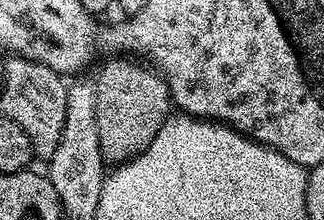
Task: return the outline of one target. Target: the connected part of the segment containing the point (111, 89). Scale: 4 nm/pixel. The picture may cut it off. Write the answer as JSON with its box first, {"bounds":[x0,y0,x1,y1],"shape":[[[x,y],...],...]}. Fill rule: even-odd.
{"bounds":[94,56,173,164],"shape":[[[115,56],[104,62],[107,63],[100,68],[99,78],[94,79],[97,96],[97,140],[101,144],[104,163],[122,164],[145,152],[145,148],[153,144],[157,132],[161,132],[167,119],[172,117],[173,103],[167,81],[163,79],[158,69],[131,56]]]}

